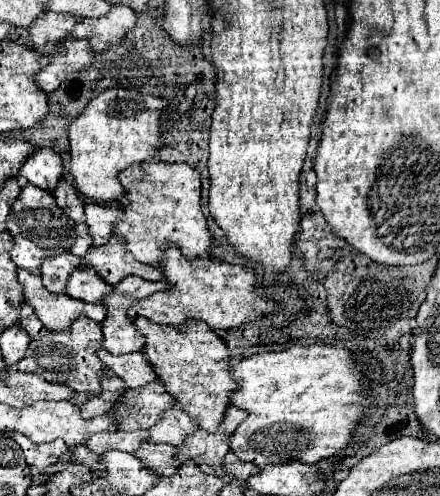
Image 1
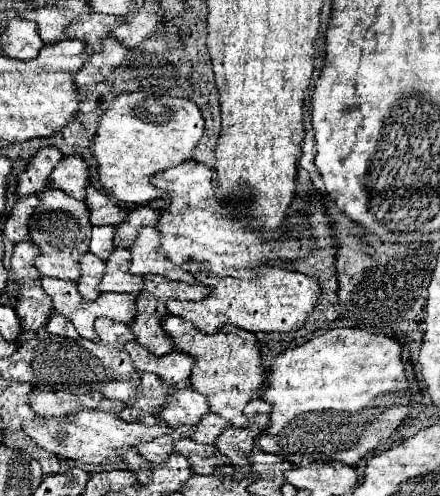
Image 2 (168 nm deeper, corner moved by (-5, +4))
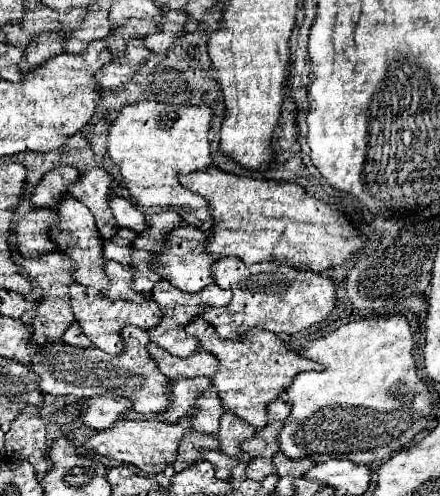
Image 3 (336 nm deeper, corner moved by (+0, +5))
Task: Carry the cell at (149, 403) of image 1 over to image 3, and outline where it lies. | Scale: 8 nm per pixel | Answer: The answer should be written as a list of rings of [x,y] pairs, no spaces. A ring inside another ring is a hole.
[[[214,392],[202,394],[196,402],[196,408],[198,412],[192,416],[194,430],[204,432],[204,434],[216,434],[220,426],[220,416],[226,412],[220,396]]]

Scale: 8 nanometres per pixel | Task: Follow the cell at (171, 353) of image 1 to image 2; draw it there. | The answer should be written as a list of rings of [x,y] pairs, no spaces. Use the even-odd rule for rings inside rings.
[[[173,315],[163,317],[161,327],[171,337],[177,351],[183,351],[195,359],[189,381],[195,391],[207,397],[209,411],[217,413],[233,427],[245,427],[247,419],[243,417],[243,407],[251,401],[251,391],[261,389],[263,385],[263,367],[255,335],[235,325],[225,325],[213,335],[203,335],[185,319]]]

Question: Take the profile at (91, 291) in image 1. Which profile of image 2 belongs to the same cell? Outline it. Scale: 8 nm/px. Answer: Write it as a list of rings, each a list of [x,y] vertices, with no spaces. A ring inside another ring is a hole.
[[[117,247],[113,255],[105,261],[105,273],[99,281],[99,291],[113,293],[139,293],[143,289],[141,277],[129,273],[131,253],[127,249]]]

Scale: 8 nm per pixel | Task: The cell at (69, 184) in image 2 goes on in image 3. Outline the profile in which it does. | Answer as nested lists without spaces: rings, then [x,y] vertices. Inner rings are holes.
[[[92,168],[80,174],[80,180],[70,188],[70,196],[86,204],[90,212],[96,216],[96,226],[104,240],[114,238],[114,234],[118,232],[118,224],[108,206],[110,190],[112,190],[112,176],[104,168]]]

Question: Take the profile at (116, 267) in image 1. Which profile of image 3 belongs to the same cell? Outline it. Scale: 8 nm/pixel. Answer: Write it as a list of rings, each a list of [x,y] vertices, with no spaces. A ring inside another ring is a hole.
[[[178,226],[172,234],[170,240],[166,242],[166,248],[162,252],[158,252],[158,262],[156,268],[162,276],[166,276],[166,280],[170,280],[170,284],[178,286],[180,290],[186,292],[200,292],[202,288],[210,286],[212,280],[212,264],[220,258],[216,254],[210,254],[206,250],[206,240],[210,238],[208,230],[200,230],[196,226]]]

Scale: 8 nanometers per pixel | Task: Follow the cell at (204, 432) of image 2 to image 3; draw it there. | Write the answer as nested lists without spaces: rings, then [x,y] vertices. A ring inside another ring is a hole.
[[[226,412],[220,418],[218,440],[222,442],[222,452],[228,456],[236,456],[240,452],[240,444],[256,434],[256,428],[250,426],[246,420]]]

